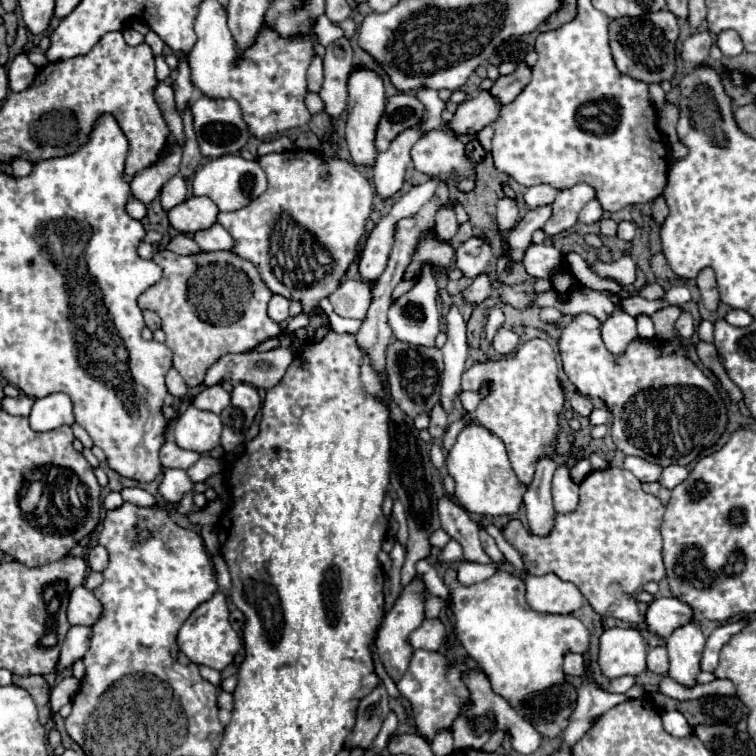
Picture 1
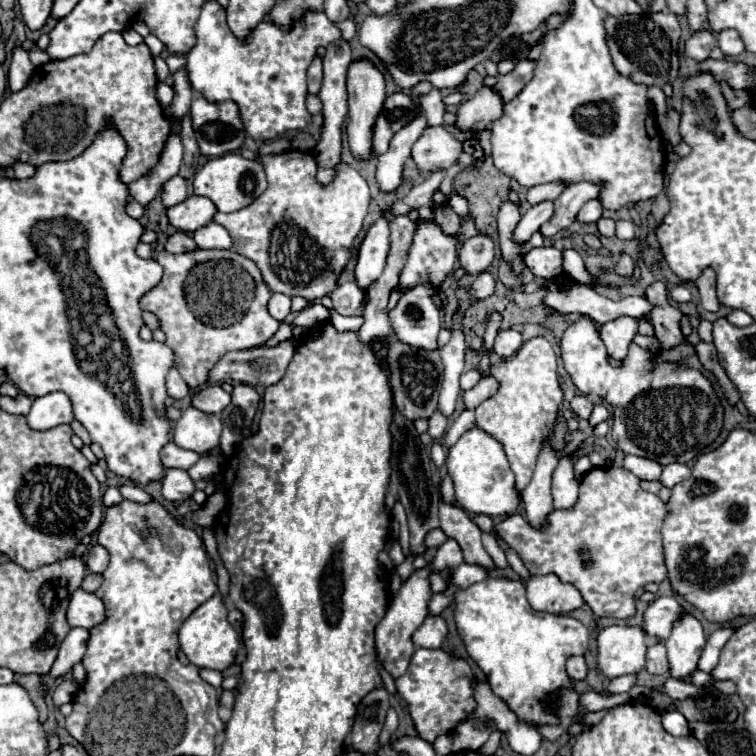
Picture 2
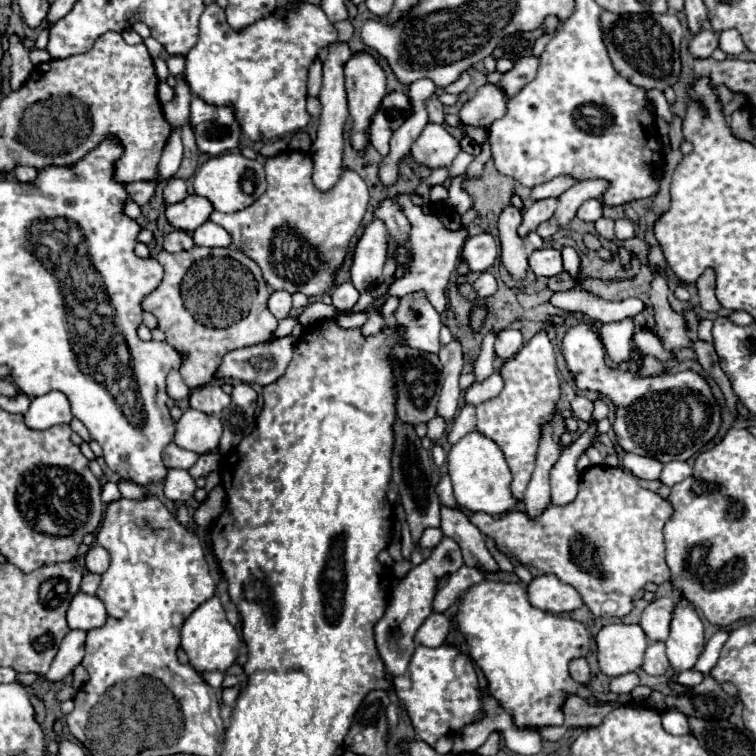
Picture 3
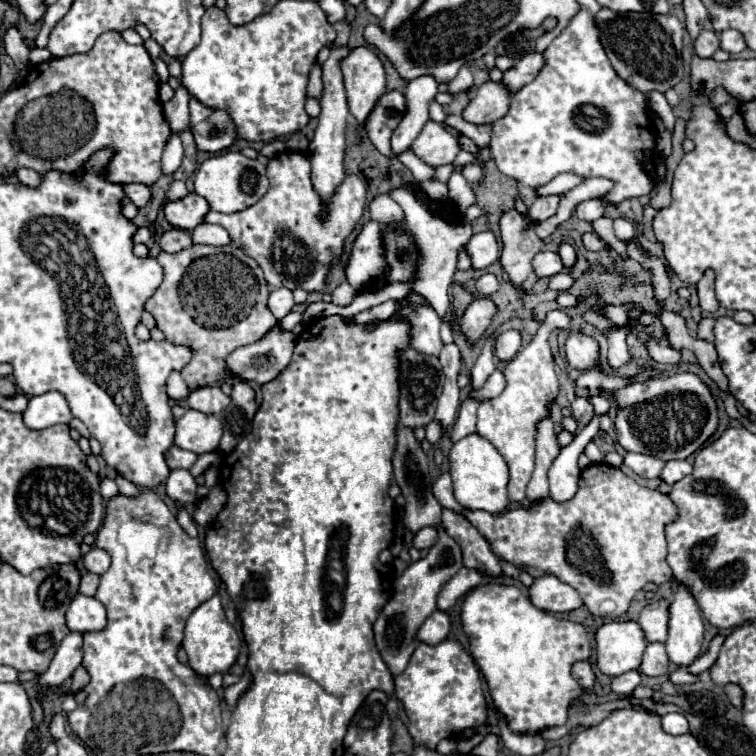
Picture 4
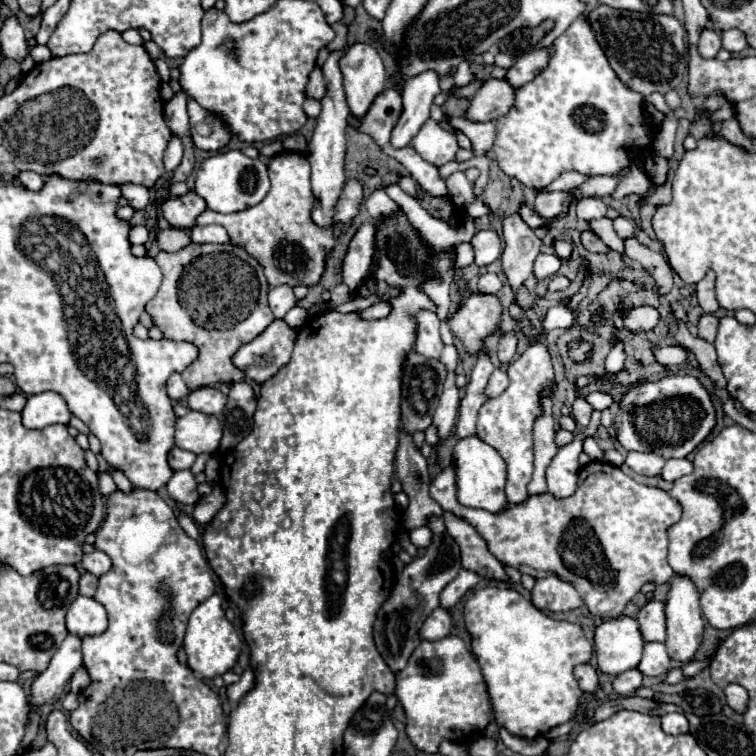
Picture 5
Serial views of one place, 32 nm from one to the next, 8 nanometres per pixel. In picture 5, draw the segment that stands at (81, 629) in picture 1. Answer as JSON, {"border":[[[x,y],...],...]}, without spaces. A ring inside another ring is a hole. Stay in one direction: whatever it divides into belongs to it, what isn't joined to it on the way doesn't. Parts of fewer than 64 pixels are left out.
{"border":[[[72,634],[66,636],[62,646],[50,660],[50,666],[46,668],[46,672],[42,672],[34,678],[30,704],[42,706],[46,702],[54,702],[64,692],[66,682],[82,666],[80,644],[82,644],[80,636],[72,636]]]}

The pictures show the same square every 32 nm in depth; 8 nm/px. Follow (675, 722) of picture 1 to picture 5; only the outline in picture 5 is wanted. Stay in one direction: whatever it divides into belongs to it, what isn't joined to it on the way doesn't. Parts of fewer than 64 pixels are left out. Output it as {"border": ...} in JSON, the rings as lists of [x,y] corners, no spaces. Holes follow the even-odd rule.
{"border":[[[664,714],[662,716],[662,730],[666,734],[686,734],[688,732],[688,720],[684,714]]]}

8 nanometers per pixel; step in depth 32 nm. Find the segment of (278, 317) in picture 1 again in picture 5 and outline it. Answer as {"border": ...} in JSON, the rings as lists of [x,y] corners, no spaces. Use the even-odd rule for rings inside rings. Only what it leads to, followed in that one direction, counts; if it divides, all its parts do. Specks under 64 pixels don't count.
{"border":[[[290,286],[272,288],[268,294],[268,304],[274,314],[286,314],[290,308],[296,306],[296,298],[292,294],[292,288]]]}

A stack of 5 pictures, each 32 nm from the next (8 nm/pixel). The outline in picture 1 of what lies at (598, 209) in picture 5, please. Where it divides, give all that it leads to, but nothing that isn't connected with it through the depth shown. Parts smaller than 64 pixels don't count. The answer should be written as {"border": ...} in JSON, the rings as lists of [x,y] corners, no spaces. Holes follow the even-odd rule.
{"border":[[[590,200],[582,212],[580,212],[580,222],[582,224],[594,224],[594,222],[600,222],[602,220],[602,214],[604,210],[600,208],[600,202],[598,200]]]}

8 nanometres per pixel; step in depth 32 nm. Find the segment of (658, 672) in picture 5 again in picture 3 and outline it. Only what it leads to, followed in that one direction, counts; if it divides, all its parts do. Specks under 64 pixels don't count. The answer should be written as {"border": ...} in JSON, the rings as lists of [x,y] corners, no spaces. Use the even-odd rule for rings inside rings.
{"border":[[[652,642],[646,648],[646,656],[644,656],[644,666],[642,670],[650,676],[658,676],[658,674],[668,674],[670,664],[666,658],[666,648],[664,642]]]}

